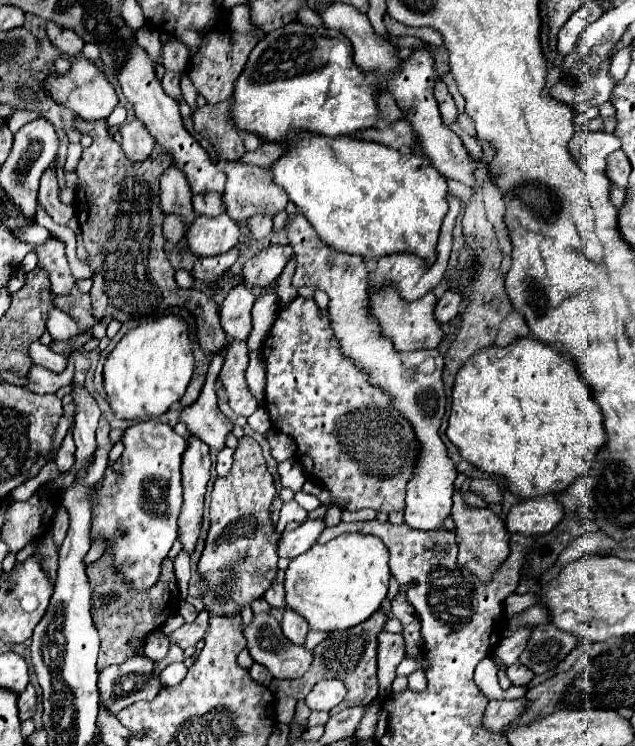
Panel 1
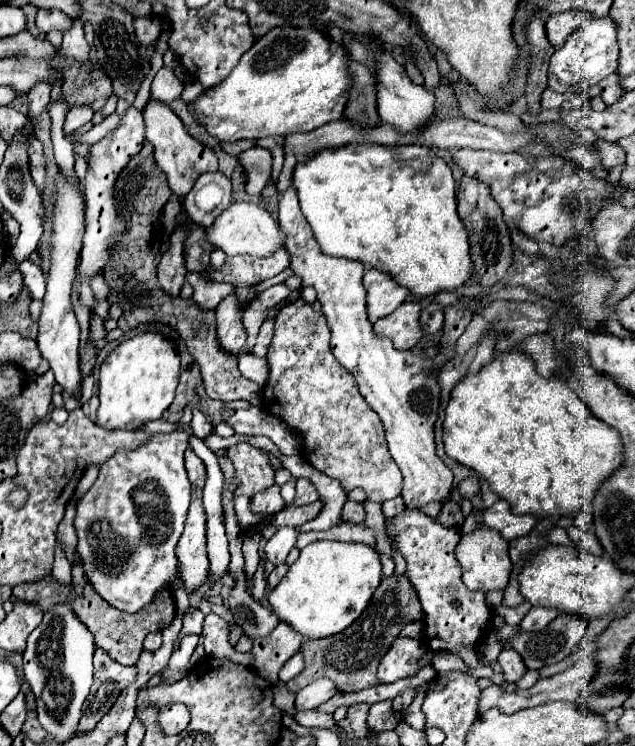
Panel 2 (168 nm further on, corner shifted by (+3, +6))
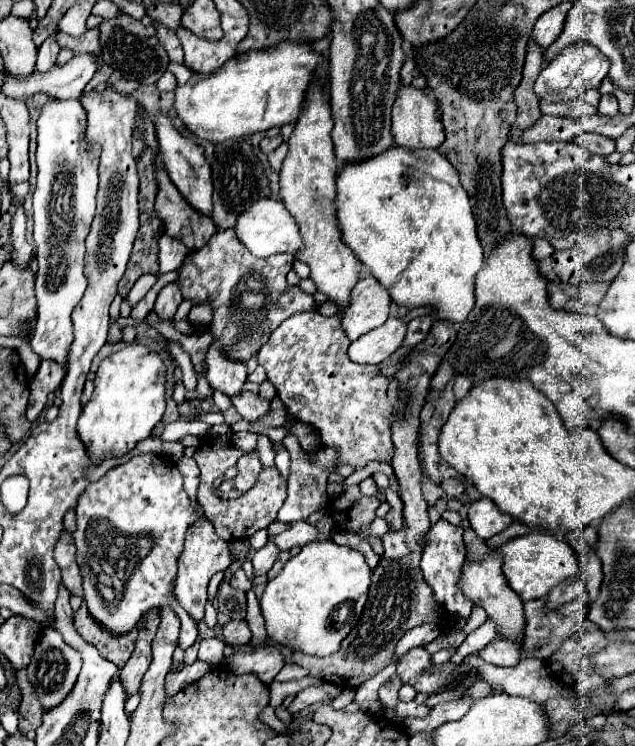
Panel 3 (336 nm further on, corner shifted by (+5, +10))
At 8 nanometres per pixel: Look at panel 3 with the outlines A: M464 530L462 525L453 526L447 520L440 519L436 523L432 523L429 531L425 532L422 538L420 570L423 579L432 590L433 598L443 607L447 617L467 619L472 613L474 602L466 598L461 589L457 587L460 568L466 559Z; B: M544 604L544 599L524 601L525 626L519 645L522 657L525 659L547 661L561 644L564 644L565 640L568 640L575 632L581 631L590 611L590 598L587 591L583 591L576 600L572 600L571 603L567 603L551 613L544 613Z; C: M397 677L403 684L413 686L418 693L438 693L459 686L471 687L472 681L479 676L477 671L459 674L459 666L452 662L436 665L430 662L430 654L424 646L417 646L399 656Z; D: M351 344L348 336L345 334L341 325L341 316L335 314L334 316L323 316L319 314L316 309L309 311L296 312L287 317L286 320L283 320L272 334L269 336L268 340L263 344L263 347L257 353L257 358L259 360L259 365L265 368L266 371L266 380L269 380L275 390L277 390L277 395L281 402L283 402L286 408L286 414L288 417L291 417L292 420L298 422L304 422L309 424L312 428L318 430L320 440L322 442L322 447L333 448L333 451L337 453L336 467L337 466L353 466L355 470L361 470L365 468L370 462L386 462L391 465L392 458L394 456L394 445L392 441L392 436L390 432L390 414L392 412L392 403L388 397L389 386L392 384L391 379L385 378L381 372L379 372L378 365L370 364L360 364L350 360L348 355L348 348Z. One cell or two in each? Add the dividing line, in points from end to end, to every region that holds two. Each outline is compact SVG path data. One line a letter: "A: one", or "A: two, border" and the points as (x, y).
A: one
B: one
C: one
D: one

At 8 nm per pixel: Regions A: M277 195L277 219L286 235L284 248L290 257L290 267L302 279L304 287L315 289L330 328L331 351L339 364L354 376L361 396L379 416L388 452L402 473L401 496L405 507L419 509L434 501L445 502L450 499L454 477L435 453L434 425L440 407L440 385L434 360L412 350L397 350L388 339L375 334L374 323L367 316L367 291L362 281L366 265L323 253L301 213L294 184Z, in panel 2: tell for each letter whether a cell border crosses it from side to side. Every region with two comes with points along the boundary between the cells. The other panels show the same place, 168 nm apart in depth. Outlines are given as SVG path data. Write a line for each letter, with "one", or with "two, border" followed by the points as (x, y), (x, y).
A: one

